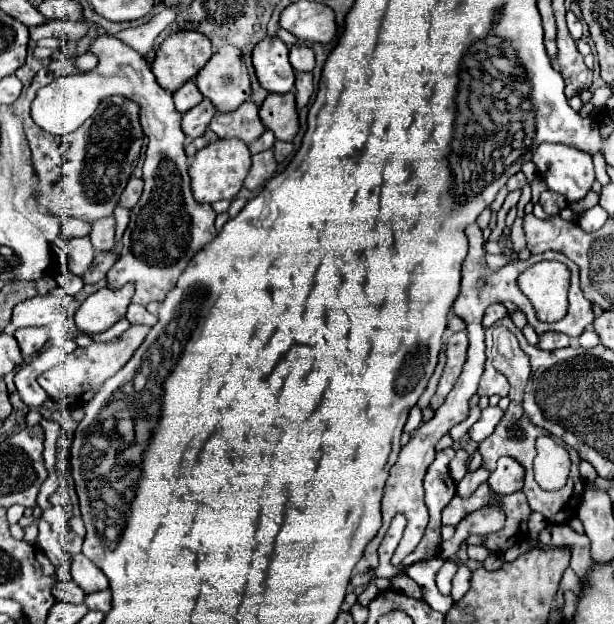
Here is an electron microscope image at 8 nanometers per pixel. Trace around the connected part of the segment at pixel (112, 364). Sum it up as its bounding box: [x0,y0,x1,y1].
[37,325,149,399]

